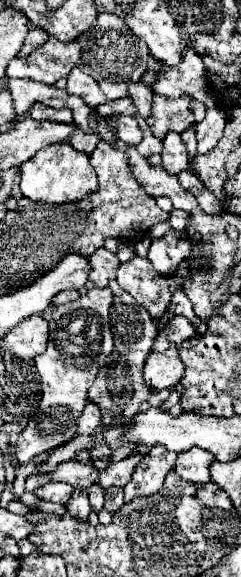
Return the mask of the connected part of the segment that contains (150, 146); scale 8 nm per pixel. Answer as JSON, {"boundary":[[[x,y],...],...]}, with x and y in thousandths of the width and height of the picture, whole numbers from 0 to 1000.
{"boundary":[[[564,199],[564,206],[573,206],[573,213],[581,213],[581,224],[589,224],[589,231],[598,231],[598,241],[589,241],[589,248],[564,255],[564,262],[589,269],[589,272],[622,272],[622,269],[647,269],[647,265],[664,265],[672,262],[672,244],[664,241],[647,241],[639,234],[631,234],[631,227],[622,227],[622,220],[614,220],[614,213],[606,210],[589,210],[589,203],[573,203]]]}

